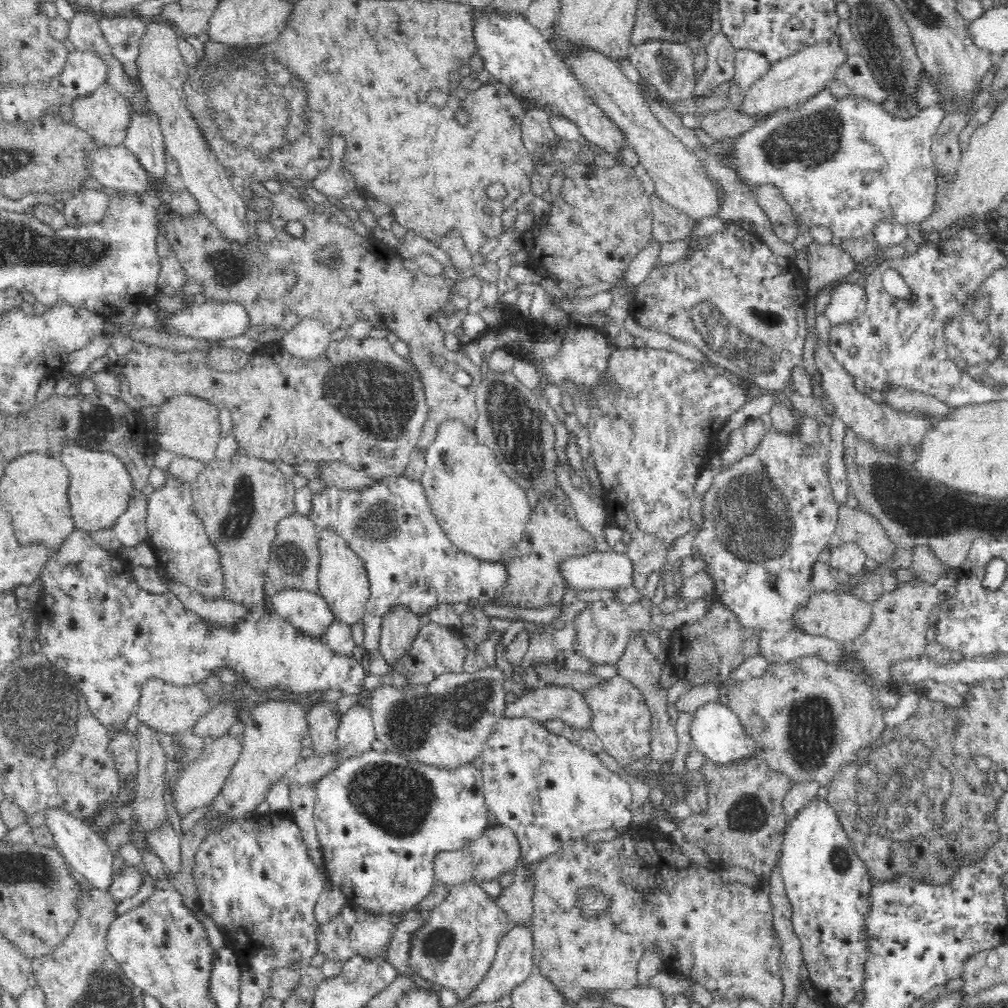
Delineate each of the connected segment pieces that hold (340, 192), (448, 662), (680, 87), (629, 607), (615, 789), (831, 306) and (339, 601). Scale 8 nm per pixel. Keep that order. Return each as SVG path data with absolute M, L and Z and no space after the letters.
M345 168L324 170L310 180L310 186L327 196L328 200L344 200L348 192L356 189L351 174Z
M428 622L417 631L412 646L398 660L392 661L390 669L398 670L406 676L407 684L425 685L432 682L439 674L452 671L462 672L462 665L468 652L464 645L463 636L459 630L442 627L434 622Z
M648 40L630 51L630 59L645 79L645 83L666 103L691 97L695 87L694 50L682 44L662 40Z
M646 598L643 599L643 603L622 604L603 600L588 604L588 607L580 611L573 620L574 628L578 630L578 645L574 649L584 653L584 656L596 665L615 665L622 658L633 633L649 631L653 627L654 604L652 600L647 602Z
M500 717L493 724L481 751L483 795L488 810L494 812L496 824L513 830L519 840L520 865L534 883L534 870L548 856L562 851L572 840L596 830L623 828L632 820L633 794L628 778L608 770L597 755L572 744L563 735L552 734L545 723L532 717Z
M841 284L830 292L829 303L822 313L832 326L851 323L867 305L867 293L858 284Z
M332 525L318 528L318 547L321 554L321 563L319 569L319 595L322 596L327 604L331 607L336 618L340 619L348 625L363 620L364 613L367 610L371 594L371 585L368 577L367 566L360 559L360 555L356 551L350 549L348 541L340 535L339 531L334 529Z

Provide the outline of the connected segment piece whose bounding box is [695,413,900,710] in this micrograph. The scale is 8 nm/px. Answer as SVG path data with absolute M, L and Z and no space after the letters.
M797 414L799 417L799 423L793 429L788 431L788 429L772 428L769 424L767 424L766 431L761 439L761 443L754 453L744 456L744 458L741 458L734 464L724 466L722 471L716 473L713 478L712 486L706 493L704 493L704 496L701 499L700 506L703 514L703 526L702 531L697 536L695 542L696 545L698 545L700 554L695 555L695 557L700 556L706 560L706 571L717 585L717 596L719 596L721 602L725 606L728 606L731 609L731 612L738 615L738 619L741 620L741 624L743 624L743 626L747 626L747 628L763 630L761 633L761 654L764 656L764 658L766 658L768 664L790 662L798 660L798 657L816 657L818 660L823 660L823 662L827 662L828 664L835 664L835 666L838 666L838 664L843 664L843 666L847 666L849 672L856 674L856 677L861 677L861 682L871 689L884 710L892 710L896 708L896 704L898 704L898 700L900 698L899 691L894 688L889 688L886 683L874 681L874 679L872 679L872 674L868 672L868 668L866 668L866 665L864 665L864 661L860 661L860 658L856 657L856 654L852 652L852 646L839 644L838 642L826 637L804 635L804 633L800 633L800 631L794 629L789 620L791 614L800 608L800 604L808 602L808 598L810 598L810 596L812 596L814 593L814 589L811 584L813 569L818 561L818 554L820 554L825 547L830 545L833 532L836 528L838 516L837 510L839 507L836 499L834 499L834 495L832 495L832 487L828 474L829 449L827 447L826 439L822 436L822 434L820 434L820 424L818 424L818 420L811 419L804 414Z

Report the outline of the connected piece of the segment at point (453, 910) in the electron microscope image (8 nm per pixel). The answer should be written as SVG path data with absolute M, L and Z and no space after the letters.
M474 880L454 884L446 900L430 910L428 924L414 934L414 948L410 950L410 971L424 980L429 980L438 989L451 989L458 1000L466 998L491 969L501 938L515 925L515 922L499 910L493 902L494 899L488 898L483 890L476 886Z

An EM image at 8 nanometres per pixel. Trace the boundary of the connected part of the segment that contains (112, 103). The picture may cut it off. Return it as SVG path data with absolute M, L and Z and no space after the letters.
M105 82L92 94L76 96L70 106L73 122L96 137L100 144L110 147L123 144L130 122L130 108L127 98L110 84Z

